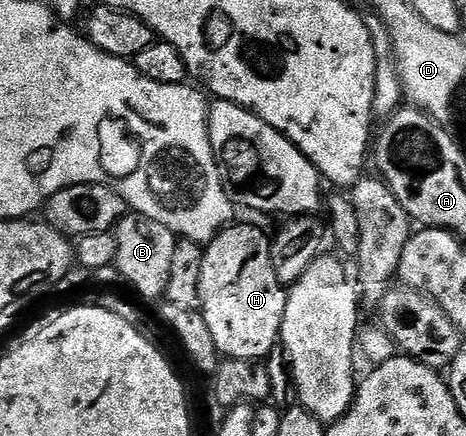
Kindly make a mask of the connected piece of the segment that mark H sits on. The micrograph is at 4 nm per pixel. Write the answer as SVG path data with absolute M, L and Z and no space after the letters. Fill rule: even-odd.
M238 222L216 235L205 247L203 273L199 277L201 290L201 315L211 329L218 352L227 359L252 359L265 361L278 346L285 312L286 288L275 277L275 269L269 260L269 239L257 227Z

